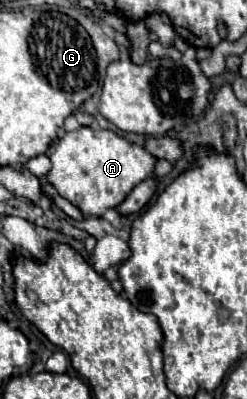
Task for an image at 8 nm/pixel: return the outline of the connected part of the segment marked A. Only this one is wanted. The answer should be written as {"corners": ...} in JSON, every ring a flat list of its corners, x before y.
{"corners":[[79,127,77,131,65,133,49,159,53,169,47,173,47,181,61,197,81,209,83,215,93,217,101,217,107,209,123,203,131,189,153,173,157,163,157,159,153,159,153,155,149,155,143,147,129,143,113,131,93,131,91,127]]}

